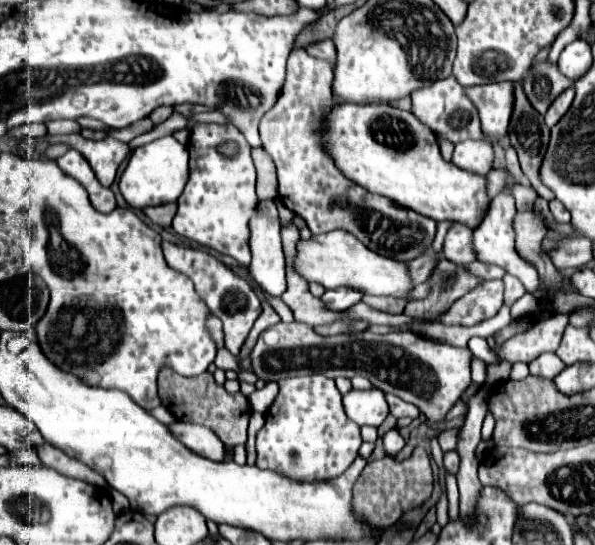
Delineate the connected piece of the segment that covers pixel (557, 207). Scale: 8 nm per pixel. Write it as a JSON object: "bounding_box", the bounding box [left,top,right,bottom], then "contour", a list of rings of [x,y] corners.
{"bounding_box":[550,199,570,223],"contour":[[[558,199],[550,201],[550,211],[558,223],[570,223],[570,213],[566,211],[566,207]]]}

